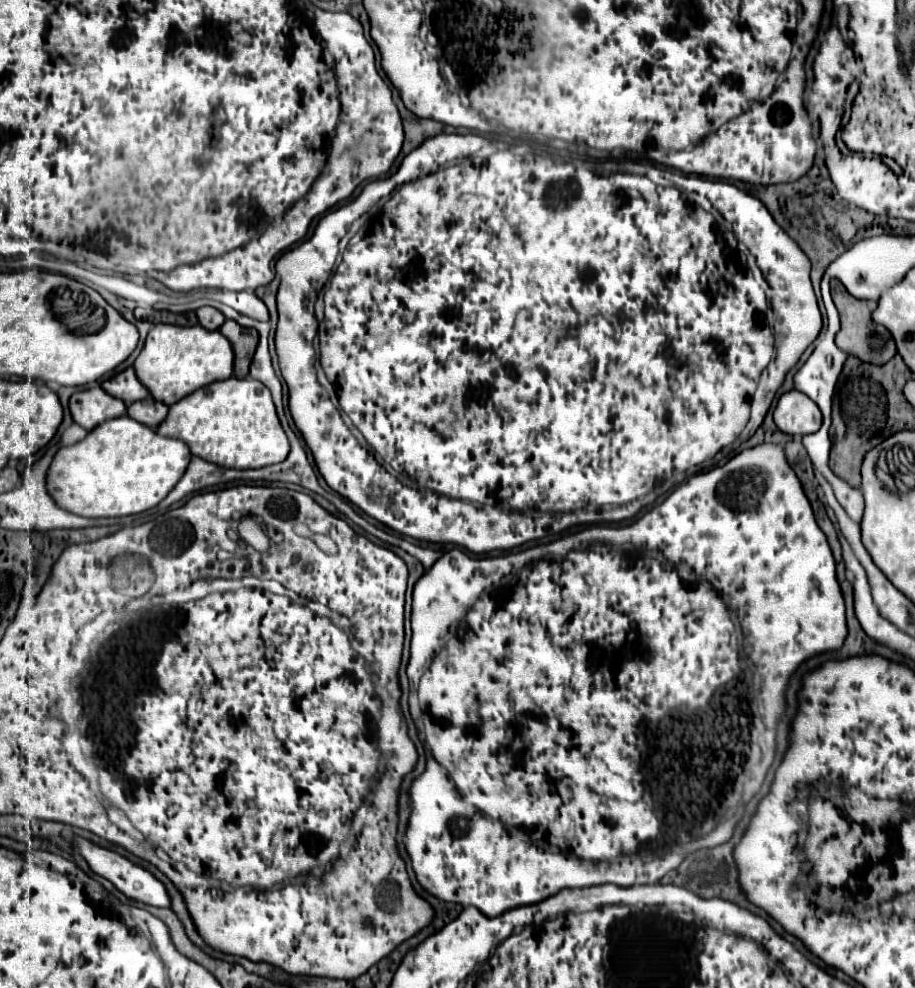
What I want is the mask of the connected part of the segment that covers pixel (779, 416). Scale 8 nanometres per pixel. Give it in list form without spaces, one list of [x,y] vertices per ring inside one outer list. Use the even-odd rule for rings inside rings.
[[[792,389],[778,399],[774,409],[774,423],[782,433],[808,435],[820,427],[822,413],[810,397]]]

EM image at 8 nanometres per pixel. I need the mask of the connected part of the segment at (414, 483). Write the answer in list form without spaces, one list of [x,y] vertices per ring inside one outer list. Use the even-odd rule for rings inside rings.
[[[452,133],[452,135],[436,135],[436,137],[426,139],[420,147],[416,147],[410,155],[404,157],[400,169],[398,169],[394,175],[390,175],[388,179],[378,179],[378,181],[368,183],[368,185],[362,189],[362,193],[360,193],[354,201],[348,201],[348,203],[342,205],[340,209],[336,209],[336,211],[324,215],[324,217],[318,221],[318,227],[316,227],[314,235],[308,239],[308,243],[306,243],[306,241],[300,243],[298,247],[286,251],[286,253],[276,261],[276,271],[278,271],[278,275],[280,275],[280,289],[278,289],[278,313],[280,313],[280,321],[278,321],[278,329],[276,329],[276,351],[278,351],[278,359],[280,359],[280,371],[282,371],[284,381],[288,383],[288,389],[290,389],[290,413],[292,413],[292,419],[294,419],[296,427],[300,429],[300,433],[302,433],[306,445],[310,447],[310,451],[312,451],[312,455],[314,455],[314,461],[316,461],[316,467],[318,467],[318,471],[322,473],[322,477],[326,479],[326,483],[328,483],[336,493],[342,495],[343,498],[350,501],[355,507],[360,508],[361,511],[364,511],[366,515],[370,515],[372,519],[384,523],[385,526],[403,536],[408,536],[419,541],[432,541],[432,543],[456,543],[456,546],[478,555],[490,553],[490,551],[496,551],[496,549],[500,549],[500,551],[514,549],[514,547],[520,547],[520,545],[524,545],[524,543],[528,543],[528,541],[542,539],[542,537],[546,537],[548,533],[556,535],[556,533],[560,533],[560,531],[564,531],[564,529],[568,529],[568,527],[572,527],[572,525],[602,523],[602,521],[622,521],[633,518],[639,511],[630,509],[628,503],[634,501],[634,499],[638,499],[638,497],[650,495],[652,501],[650,501],[648,505],[653,504],[660,494],[659,486],[656,486],[656,483],[667,482],[665,483],[666,485],[669,483],[671,486],[678,485],[682,482],[682,478],[684,480],[687,474],[685,471],[688,471],[690,467],[702,469],[700,463],[704,463],[704,470],[710,469],[711,461],[716,461],[716,463],[718,463],[721,459],[727,457],[731,451],[736,449],[735,441],[737,439],[739,443],[747,441],[756,432],[758,427],[760,427],[764,419],[750,419],[752,403],[754,403],[756,391],[760,389],[762,393],[776,393],[778,388],[783,384],[788,371],[798,363],[800,355],[802,355],[807,347],[817,338],[823,325],[822,315],[818,303],[816,303],[816,295],[814,295],[814,289],[812,289],[812,283],[810,283],[810,261],[808,261],[808,257],[802,253],[802,249],[796,245],[796,241],[790,239],[782,227],[770,217],[770,213],[768,213],[768,209],[762,205],[762,201],[758,201],[756,197],[744,193],[744,191],[738,189],[736,185],[726,183],[726,181],[702,179],[702,177],[686,177],[686,175],[682,175],[682,173],[678,173],[677,171],[662,171],[662,169],[654,169],[654,167],[652,167],[650,171],[656,171],[656,175],[662,175],[663,173],[664,177],[670,180],[670,185],[660,185],[660,183],[651,181],[648,175],[624,171],[622,165],[620,165],[620,163],[614,163],[614,161],[610,161],[610,171],[606,171],[606,175],[604,175],[604,169],[594,169],[594,165],[590,165],[588,161],[562,159],[562,157],[558,157],[558,155],[550,155],[550,153],[546,153],[546,151],[532,149],[532,147],[528,147],[528,145],[516,145],[516,147],[514,147],[514,145],[508,145],[508,147],[506,147],[506,145],[498,145],[500,141],[496,141],[496,143],[494,143],[494,141],[496,141],[496,139],[486,139],[486,137],[482,137],[482,135],[458,135],[458,133]],[[374,203],[378,203],[378,213],[372,213],[372,217],[362,225],[362,229],[348,241],[348,247],[346,247],[346,251],[344,251],[344,255],[342,255],[344,259],[342,259],[342,263],[338,265],[338,271],[336,271],[336,273],[332,275],[332,279],[330,279],[330,289],[328,289],[326,293],[324,293],[323,290],[320,291],[320,289],[324,287],[324,283],[328,281],[328,277],[330,277],[330,273],[332,273],[332,267],[334,267],[334,261],[336,261],[336,257],[338,257],[338,243],[340,243],[340,237],[344,237],[346,231],[350,229],[350,225],[352,225],[358,217],[362,217]],[[724,221],[732,225],[736,239],[742,241],[741,244],[739,243],[739,247],[746,247],[746,250],[747,247],[750,247],[750,250],[748,249],[747,252],[743,252],[747,257],[748,267],[740,261],[738,251],[732,249],[732,247],[726,243],[724,235],[718,231],[716,224],[721,226]],[[416,249],[418,249],[418,261],[414,263],[414,255],[412,255],[412,253],[414,253]],[[317,320],[319,322],[322,321],[322,323],[320,323],[320,365],[322,365],[322,369],[324,369],[328,381],[334,385],[336,397],[338,397],[340,407],[344,409],[344,412],[328,399],[326,389],[324,389],[324,387],[318,383],[318,379],[316,379],[315,363],[317,355],[319,354],[319,339],[314,339],[314,337],[318,333]],[[369,445],[372,447],[374,453],[378,453],[378,455],[384,459],[386,465],[390,465],[390,467],[396,471],[396,475],[388,473],[388,471],[376,461],[376,457],[374,457],[374,453],[370,451]]]

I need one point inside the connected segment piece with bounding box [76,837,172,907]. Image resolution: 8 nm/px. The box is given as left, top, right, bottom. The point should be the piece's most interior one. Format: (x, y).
(134, 881)

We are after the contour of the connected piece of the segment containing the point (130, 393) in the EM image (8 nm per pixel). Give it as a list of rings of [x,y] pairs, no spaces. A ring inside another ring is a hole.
[[[128,367],[128,369],[116,373],[114,377],[106,379],[102,383],[102,389],[112,397],[122,399],[126,405],[130,405],[134,401],[142,401],[148,397],[148,389],[138,381],[132,367]]]

